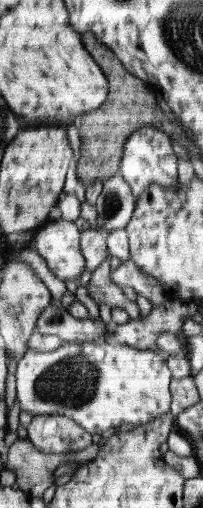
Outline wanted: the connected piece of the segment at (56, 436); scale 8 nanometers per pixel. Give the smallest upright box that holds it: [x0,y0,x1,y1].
[26,414,93,455]

